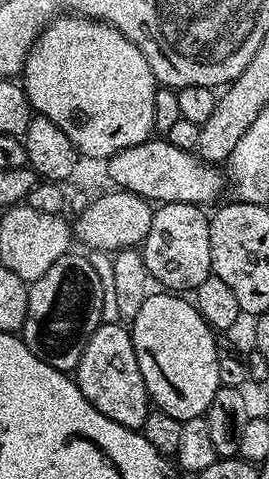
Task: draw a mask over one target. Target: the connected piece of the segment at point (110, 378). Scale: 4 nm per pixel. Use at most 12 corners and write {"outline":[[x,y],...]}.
{"outline":[[101,323],[74,370],[106,419],[139,430],[150,398],[123,324]]}

